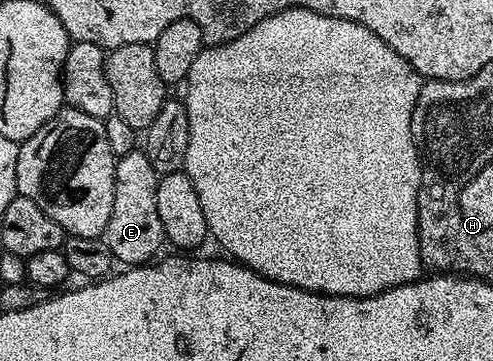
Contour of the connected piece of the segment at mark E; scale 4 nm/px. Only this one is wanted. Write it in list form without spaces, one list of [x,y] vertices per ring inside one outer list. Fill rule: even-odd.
[[[139,148],[128,154],[118,155],[115,163],[115,191],[113,212],[109,216],[106,239],[116,263],[124,267],[141,266],[150,263],[162,246],[165,246],[161,216],[157,216],[157,184],[160,175],[149,164],[149,156]]]

